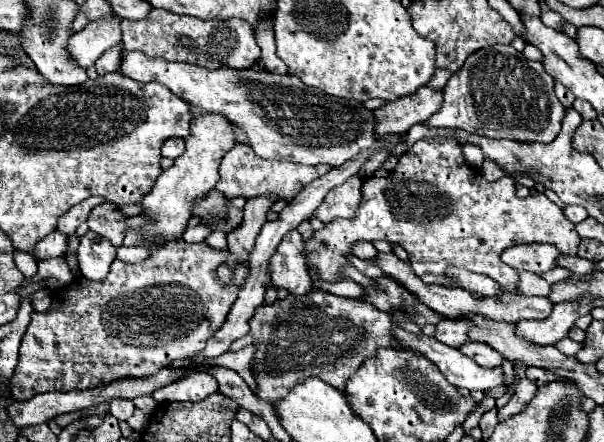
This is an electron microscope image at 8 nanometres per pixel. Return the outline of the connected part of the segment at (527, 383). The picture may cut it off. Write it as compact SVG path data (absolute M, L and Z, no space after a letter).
M516 363L514 369L516 369L516 375L518 375L518 381L516 381L516 385L514 385L514 395L510 397L508 405L502 407L502 409L498 409L498 419L500 419L500 421L506 419L506 417L510 417L510 415L514 415L514 413L518 413L518 411L534 397L534 393L536 393L534 381L530 381L530 379L526 377L526 365Z

